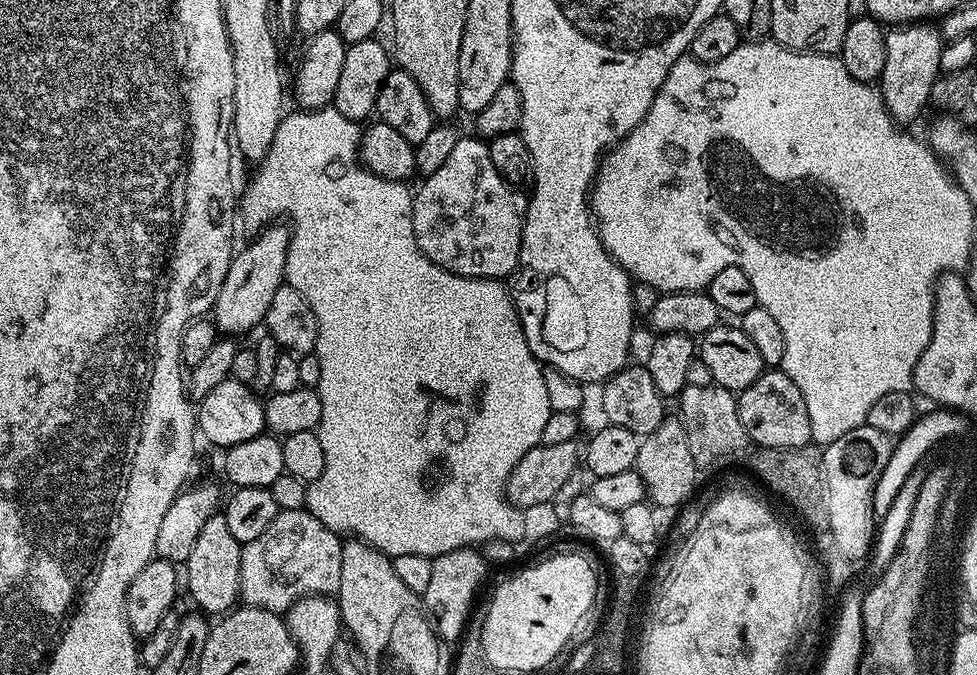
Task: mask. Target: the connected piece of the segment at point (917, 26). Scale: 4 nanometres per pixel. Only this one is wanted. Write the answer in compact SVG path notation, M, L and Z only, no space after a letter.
M930 22L899 25L889 29L885 36L886 65L883 67L878 86L884 104L893 119L906 124L906 121L914 119L924 104L927 105L931 99L933 82L941 73L940 59L946 41L939 29Z

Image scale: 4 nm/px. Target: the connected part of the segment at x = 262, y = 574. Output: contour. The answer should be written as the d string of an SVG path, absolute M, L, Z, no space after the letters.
M307 507L279 510L258 538L241 547L240 596L243 603L284 614L300 599L308 596L328 598L339 593L343 549L341 537L318 522Z

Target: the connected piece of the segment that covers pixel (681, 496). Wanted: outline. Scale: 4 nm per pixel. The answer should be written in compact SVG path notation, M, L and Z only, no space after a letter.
M665 415L658 430L641 439L635 469L642 478L647 499L659 509L679 507L693 495L698 469L690 455L690 442L686 442L686 430L679 415Z

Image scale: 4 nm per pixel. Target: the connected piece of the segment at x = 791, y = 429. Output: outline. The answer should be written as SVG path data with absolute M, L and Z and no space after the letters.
M765 370L754 383L746 386L746 390L738 393L736 405L738 406L738 418L742 418L742 426L746 434L752 444L761 449L766 446L793 448L813 443L810 434L810 414L806 411L806 398L802 398L802 390L798 390L798 386L794 386L794 382L782 370Z

